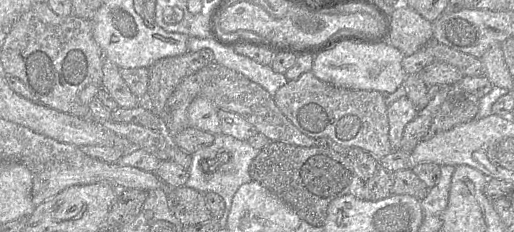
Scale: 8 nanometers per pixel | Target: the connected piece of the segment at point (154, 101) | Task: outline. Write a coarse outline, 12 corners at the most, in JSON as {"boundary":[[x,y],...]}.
{"boundary":[[209,49],[148,68],[143,103],[162,119],[179,83],[212,62]]}

